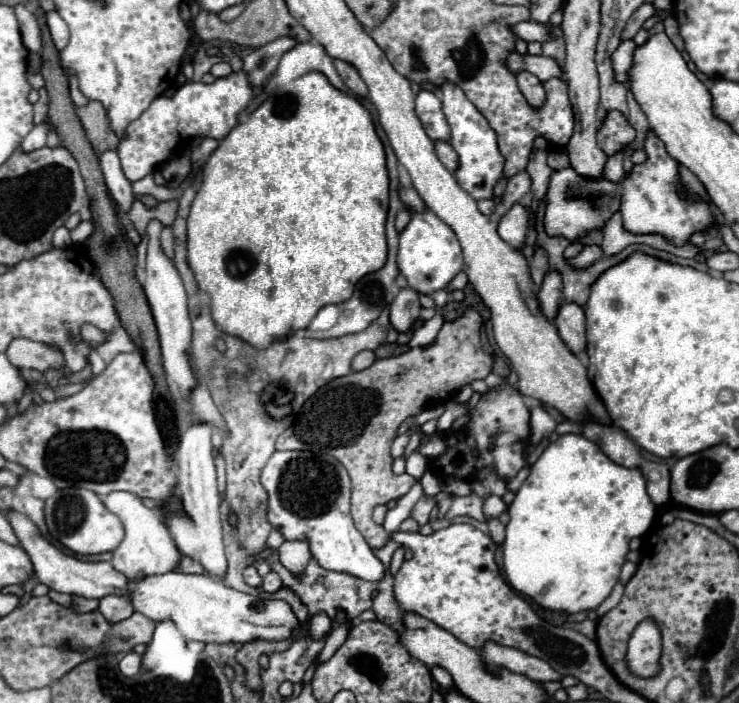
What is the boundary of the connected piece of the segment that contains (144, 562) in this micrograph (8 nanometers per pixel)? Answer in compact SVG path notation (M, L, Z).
M112 492L104 496L104 504L112 514L116 514L122 520L124 530L126 530L126 536L120 542L120 546L114 550L114 558L112 558L112 566L118 572L122 572L130 580L142 580L144 576L166 574L178 568L182 554L176 548L170 536L170 530L166 526L164 514L160 510L146 508L142 500L130 492Z

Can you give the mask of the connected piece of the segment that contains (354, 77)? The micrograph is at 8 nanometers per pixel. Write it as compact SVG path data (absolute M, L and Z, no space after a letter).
M334 60L334 66L338 70L338 74L342 76L344 84L358 96L368 96L368 88L364 84L364 80L360 78L358 70L350 64L350 62L344 62L344 60Z

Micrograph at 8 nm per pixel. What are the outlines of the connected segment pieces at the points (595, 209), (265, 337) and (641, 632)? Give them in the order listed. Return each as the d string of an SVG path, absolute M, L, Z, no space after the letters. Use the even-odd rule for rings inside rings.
M574 168L556 170L550 176L546 192L544 230L548 236L564 236L566 240L578 240L590 230L602 230L606 222L618 212L618 184L606 178L582 178Z
M318 72L304 74L296 78L280 92L270 94L246 120L246 124L238 124L230 130L230 134L220 140L220 146L210 154L208 162L202 168L204 180L192 202L192 210L188 216L188 264L194 270L198 288L212 296L210 308L216 326L232 336L240 336L244 342L266 348L274 340L284 340L292 332L306 328L316 312L326 304L340 304L350 298L354 286L366 274L382 268L386 262L386 216L390 202L390 180L386 170L386 152L376 134L370 112L360 104L358 98L330 86L328 78Z
M654 618L642 620L630 640L626 652L626 666L638 678L652 678L660 670L660 654L662 654L662 634Z

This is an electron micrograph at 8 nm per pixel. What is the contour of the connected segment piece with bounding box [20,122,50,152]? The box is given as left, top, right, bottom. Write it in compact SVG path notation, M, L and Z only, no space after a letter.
M46 122L34 126L34 128L30 130L30 134L22 140L20 150L22 150L22 152L30 152L30 150L40 150L42 146L46 146L46 134L48 134L48 128L50 128L50 126L48 126Z

